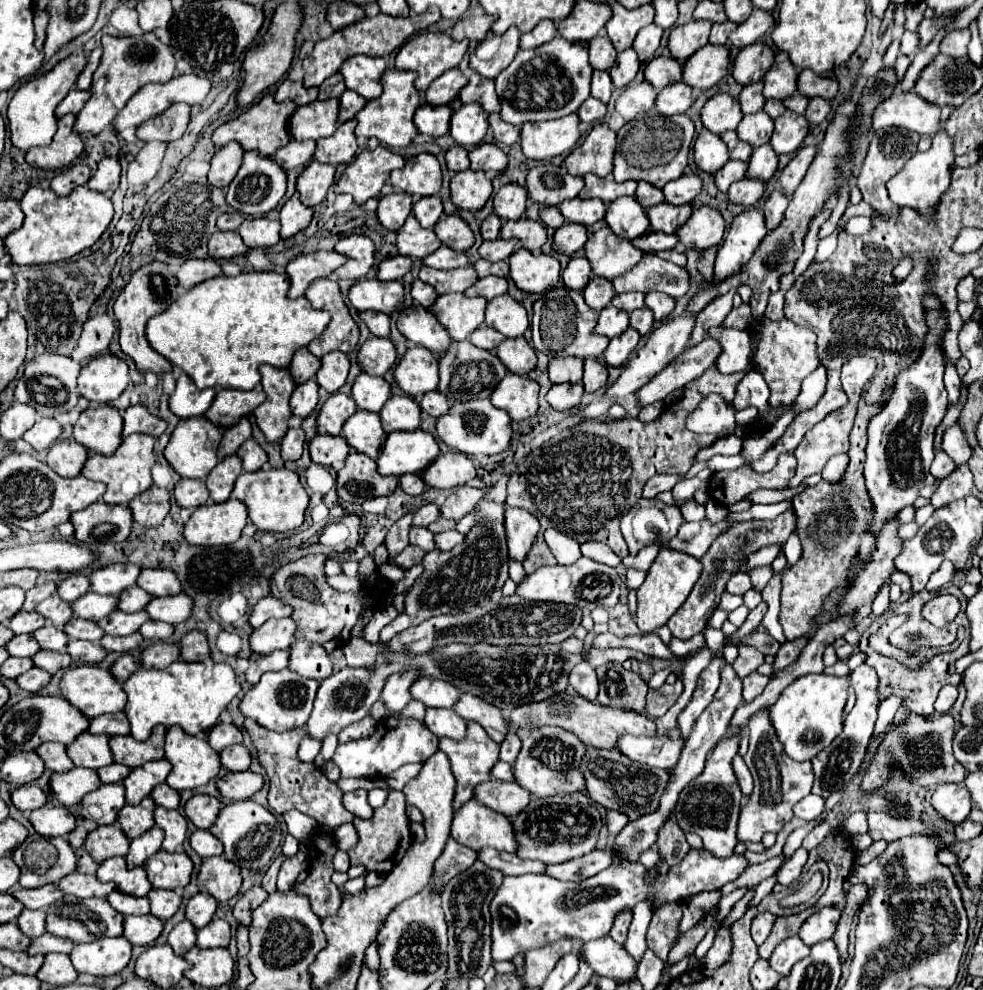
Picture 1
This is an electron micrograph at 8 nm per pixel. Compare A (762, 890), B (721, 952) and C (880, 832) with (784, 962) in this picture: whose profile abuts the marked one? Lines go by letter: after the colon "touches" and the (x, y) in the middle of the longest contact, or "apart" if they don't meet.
A: apart
B: apart
C: apart

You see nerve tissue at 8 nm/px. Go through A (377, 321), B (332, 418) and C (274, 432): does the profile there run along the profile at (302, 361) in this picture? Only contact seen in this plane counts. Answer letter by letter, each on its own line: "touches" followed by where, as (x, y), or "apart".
A: apart
B: apart
C: touches (292, 376)

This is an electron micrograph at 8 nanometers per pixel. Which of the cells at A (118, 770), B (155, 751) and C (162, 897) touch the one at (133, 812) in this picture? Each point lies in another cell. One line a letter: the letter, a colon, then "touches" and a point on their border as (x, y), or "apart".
A: apart
B: apart
C: apart

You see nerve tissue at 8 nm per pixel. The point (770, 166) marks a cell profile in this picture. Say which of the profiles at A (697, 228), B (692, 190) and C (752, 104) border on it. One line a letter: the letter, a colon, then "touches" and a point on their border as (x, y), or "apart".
A: apart
B: apart
C: apart

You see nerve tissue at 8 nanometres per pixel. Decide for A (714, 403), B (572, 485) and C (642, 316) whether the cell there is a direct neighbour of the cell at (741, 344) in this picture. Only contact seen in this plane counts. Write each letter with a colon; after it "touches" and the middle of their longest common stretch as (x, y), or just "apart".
A: apart
B: touches (727, 373)
C: apart

